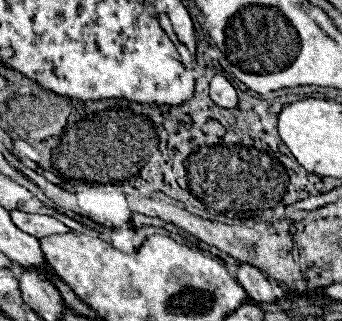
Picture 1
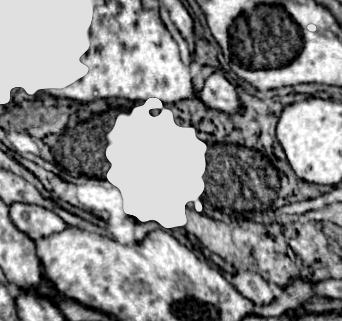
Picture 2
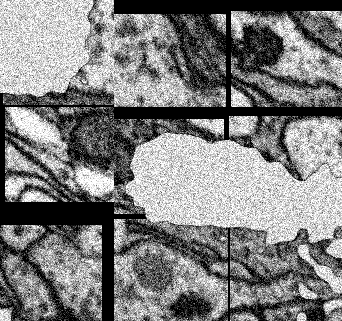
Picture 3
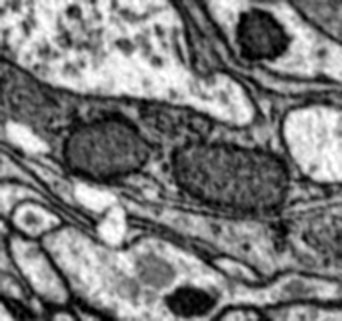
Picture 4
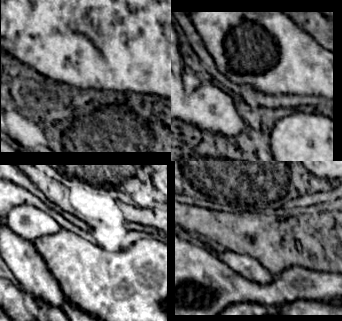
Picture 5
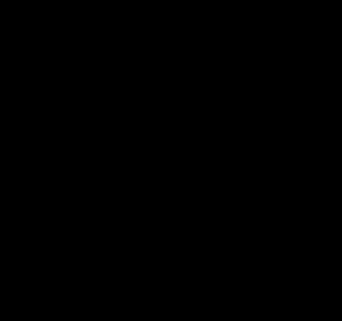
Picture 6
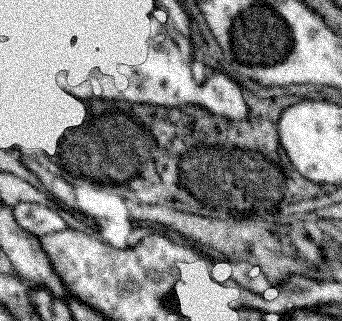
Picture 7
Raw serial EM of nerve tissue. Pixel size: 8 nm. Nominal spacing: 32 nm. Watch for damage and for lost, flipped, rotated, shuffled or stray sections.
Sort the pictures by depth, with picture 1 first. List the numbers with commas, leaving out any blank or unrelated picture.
1, 2, 7, 5, 4, 3

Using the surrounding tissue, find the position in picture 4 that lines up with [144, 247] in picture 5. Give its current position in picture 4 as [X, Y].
[149, 243]

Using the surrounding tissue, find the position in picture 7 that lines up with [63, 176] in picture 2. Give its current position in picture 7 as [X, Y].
[65, 179]

